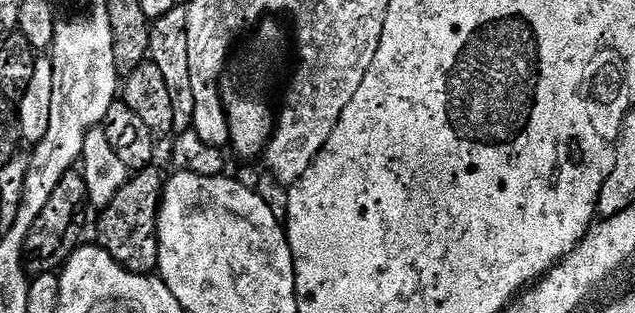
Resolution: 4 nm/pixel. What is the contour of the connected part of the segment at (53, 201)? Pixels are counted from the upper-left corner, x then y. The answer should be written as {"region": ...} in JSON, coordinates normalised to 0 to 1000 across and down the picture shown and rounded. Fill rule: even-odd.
{"region":[[[118,537],[101,550],[101,575],[94,575],[94,588],[88,588],[88,613],[82,613],[82,626],[76,626],[76,655],[69,661],[69,677],[63,677],[57,716],[50,722],[44,748],[41,859],[49,879],[58,882],[96,866],[98,853],[104,847],[104,834],[113,821],[131,770],[129,732],[135,722],[135,665],[139,668],[142,655],[139,588],[134,585],[131,546]]]}

